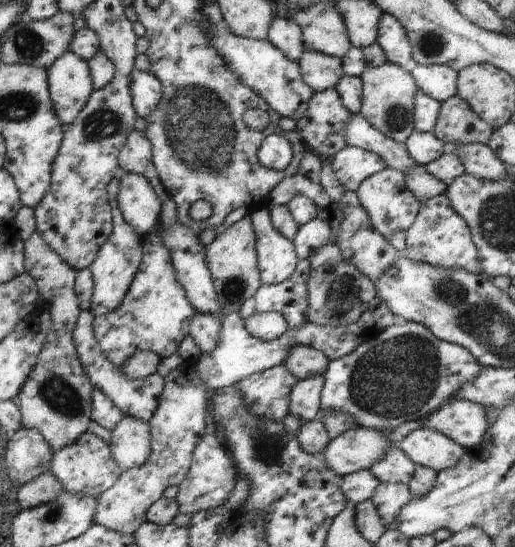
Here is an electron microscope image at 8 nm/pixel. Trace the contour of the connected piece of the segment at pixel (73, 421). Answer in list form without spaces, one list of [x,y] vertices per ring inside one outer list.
[[[32,233],[23,242],[26,274],[36,283],[41,299],[48,299],[48,310],[52,315],[52,327],[46,334],[46,341],[34,369],[28,375],[25,389],[17,396],[23,428],[38,431],[53,451],[74,443],[82,433],[88,432],[92,421],[92,381],[83,371],[73,345],[72,331],[76,327],[76,319],[80,315],[74,281],[77,272],[62,260],[56,251],[46,244],[40,233]]]

